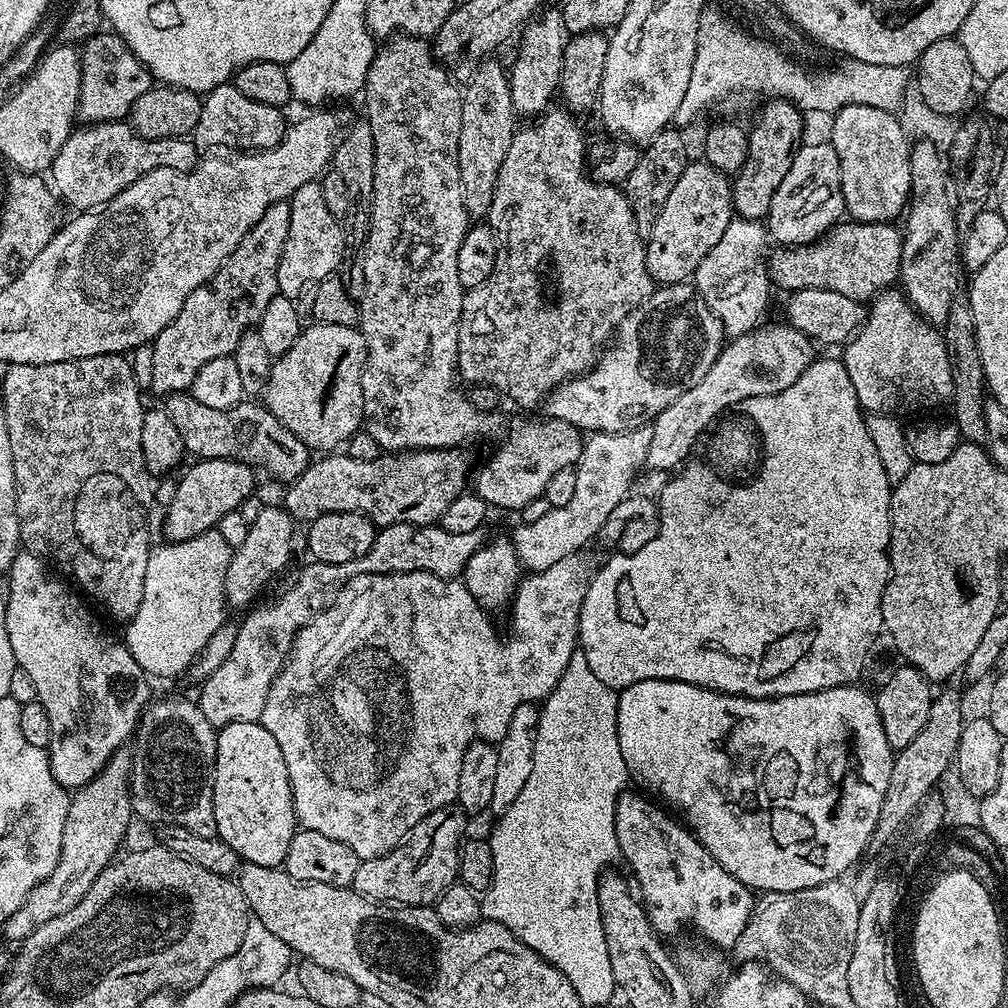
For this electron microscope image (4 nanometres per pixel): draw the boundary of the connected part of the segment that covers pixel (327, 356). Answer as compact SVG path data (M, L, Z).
M309 323L301 331L300 336L286 350L286 354L275 357L268 381L262 393L264 407L286 426L305 444L309 450L328 454L339 446L343 440L348 440L357 431L361 431L364 422L364 403L362 402L362 370L366 362L366 338L360 333L359 327L326 326L325 324Z

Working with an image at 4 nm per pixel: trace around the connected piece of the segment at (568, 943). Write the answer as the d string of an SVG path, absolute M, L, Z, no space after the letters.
M575 652L558 678L558 686L545 698L534 738L534 766L522 794L506 811L499 813L496 829L487 837L494 858L491 886L481 897L481 915L506 926L531 949L554 965L574 986L581 1005L608 1003L617 986L614 982L606 936L598 907L597 884L601 872L621 859L616 833L616 799L630 784L626 758L618 746L616 711L618 696L598 682L584 653Z

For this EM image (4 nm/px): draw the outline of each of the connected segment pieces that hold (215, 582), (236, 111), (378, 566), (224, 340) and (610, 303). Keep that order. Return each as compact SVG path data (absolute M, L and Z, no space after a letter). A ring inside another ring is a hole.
M215 530L186 542L161 545L147 553L142 606L127 621L128 633L122 636L134 662L152 678L187 673L206 642L225 623L224 575L233 553Z
M229 82L203 97L202 114L198 118L194 140L201 149L212 148L208 150L223 149L220 148L223 144L228 150L272 148L284 136L284 114L281 109L254 102L254 98L246 98L246 94L238 94L235 83Z
M391 524L377 531L374 546L370 546L370 550L366 550L366 554L362 554L362 558L358 558L354 562L342 562L341 564L308 562L308 565L273 600L268 600L265 604L257 603L247 613L249 616L244 621L239 621L234 638L234 650L230 650L226 662L222 662L222 666L218 666L218 670L203 677L201 684L204 685L200 688L200 696L198 695L202 714L206 714L212 727L217 730L230 722L259 721L262 706L266 706L266 694L270 694L270 686L274 682L274 678L284 669L284 662L292 652L292 643L295 642L297 634L323 608L331 604L340 587L350 578L354 578L358 574L390 574L391 572L433 572L435 576L456 578L463 573L466 562L480 549L481 543L480 532L450 534L439 526Z
M288 200L274 202L258 218L258 222L238 242L234 254L212 276L210 283L190 294L182 310L151 341L153 346L153 382L151 391L171 394L188 392L194 378L206 362L214 358L232 356L242 334L259 325L266 306L278 295L278 262L282 246L290 234L290 206Z
M556 106L551 109L556 116L556 126L564 128L564 156L562 156L562 174L560 184L554 188L552 198L560 198L560 210L548 220L548 222L530 222L528 218L500 218L500 214L487 214L486 222L492 227L494 242L496 243L496 257L494 258L494 270L486 282L477 288L469 288L465 291L462 310L460 311L460 325L458 326L458 354L456 366L461 377L468 379L469 385L485 384L494 386L505 397L508 396L520 408L532 408L535 404L543 405L549 394L559 384L573 377L583 376L593 364L596 363L602 349L616 335L616 327L634 309L654 291L654 281L646 270L645 241L638 234L638 226L634 222L634 210L630 210L630 202L623 191L615 184L600 184L592 179L589 169L586 167L586 135L580 129L580 124L573 113L563 107Z

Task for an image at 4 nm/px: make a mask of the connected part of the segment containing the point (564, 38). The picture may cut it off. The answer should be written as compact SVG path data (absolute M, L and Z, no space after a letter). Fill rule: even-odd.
M547 7L530 20L521 31L520 46L514 64L509 69L511 101L519 117L537 117L546 112L560 87L562 54L570 38L564 22L563 11Z

